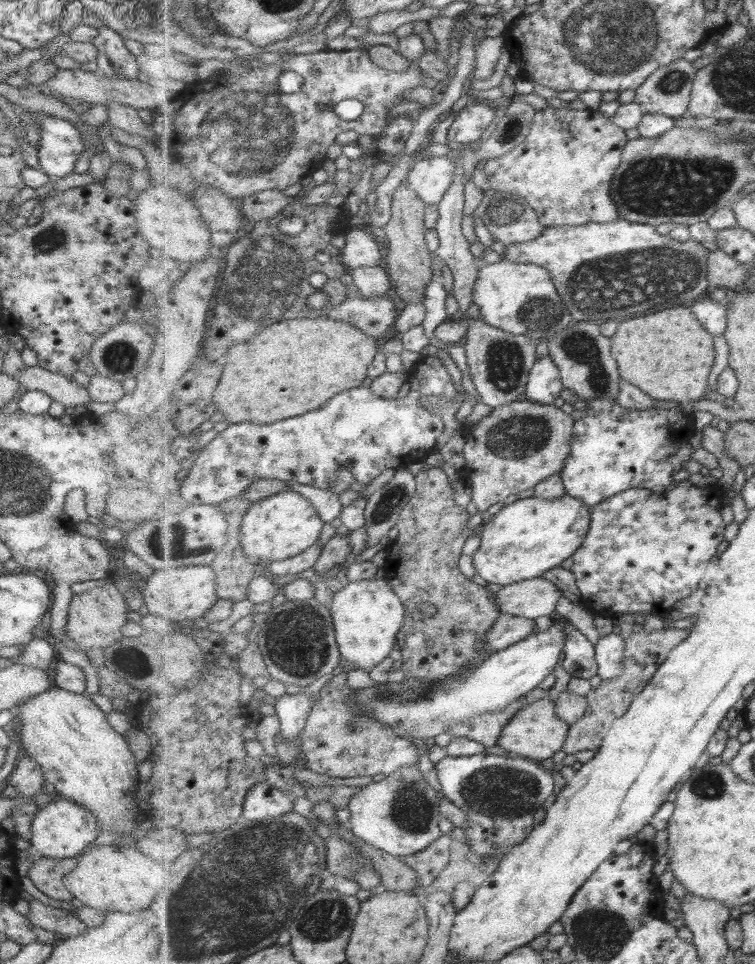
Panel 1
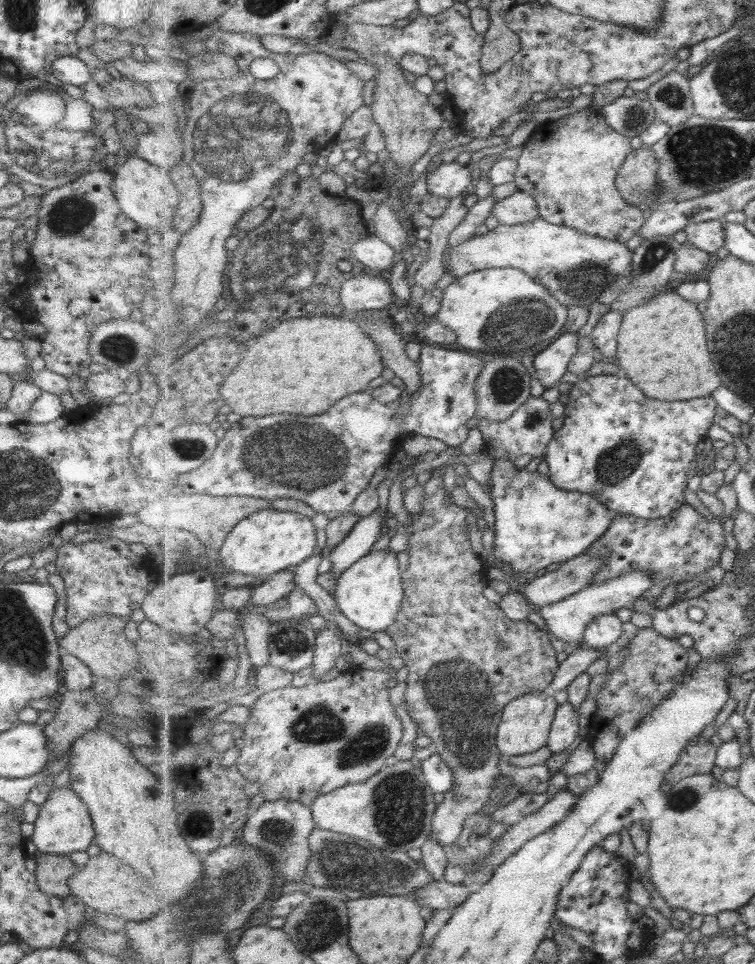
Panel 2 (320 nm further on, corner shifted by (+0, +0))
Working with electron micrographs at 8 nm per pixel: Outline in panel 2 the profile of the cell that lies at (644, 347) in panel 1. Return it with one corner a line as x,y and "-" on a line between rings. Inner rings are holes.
668,289
658,294
655,300
649,300
647,304
637,306
625,314
623,328
620,328
621,334
618,338
617,365
621,370
627,370
629,378
635,380
635,384
639,384
639,388
643,388
647,396
656,400
692,400
711,395
722,386
722,382
711,362
707,330
701,310
697,310
695,302
689,302
676,290

